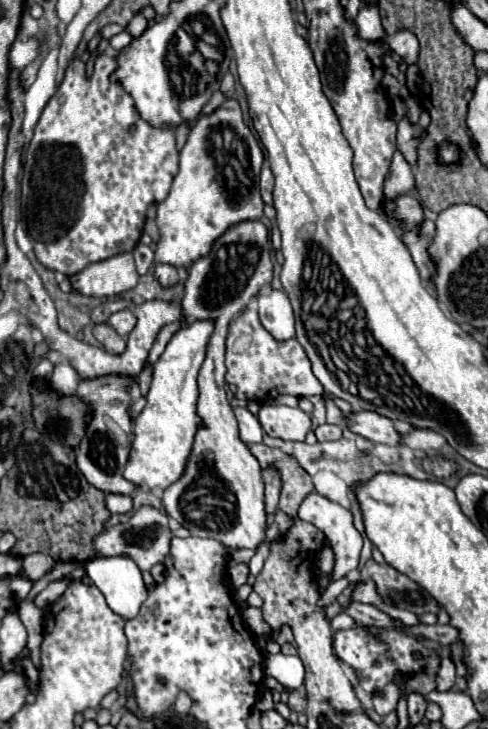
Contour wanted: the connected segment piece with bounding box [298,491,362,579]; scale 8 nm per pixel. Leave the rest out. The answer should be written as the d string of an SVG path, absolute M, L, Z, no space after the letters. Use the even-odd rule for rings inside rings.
M312 491L304 499L304 503L300 505L298 517L304 519L304 521L308 521L308 523L312 523L314 527L318 527L326 535L326 539L332 543L332 549L336 553L336 565L334 565L334 571L332 571L332 579L346 577L350 571L354 571L358 567L358 559L360 559L360 551L362 551L362 535L354 527L350 509L342 507L340 503L334 503L334 501L326 499L318 491Z

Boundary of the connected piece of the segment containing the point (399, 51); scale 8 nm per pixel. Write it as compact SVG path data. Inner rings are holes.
M396 31L394 35L388 35L386 41L390 49L406 64L411 65L417 62L420 46L416 35L412 35L412 31Z

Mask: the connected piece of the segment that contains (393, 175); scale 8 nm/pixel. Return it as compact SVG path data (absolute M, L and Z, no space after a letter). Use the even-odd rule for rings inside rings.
M396 151L394 159L392 159L392 165L390 165L390 171L386 175L386 181L384 181L384 197L394 201L400 195L410 193L412 189L414 189L412 167L406 163L402 153Z

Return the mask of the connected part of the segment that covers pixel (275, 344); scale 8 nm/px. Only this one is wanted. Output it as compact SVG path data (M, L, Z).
M254 309L242 311L232 323L226 337L226 383L236 385L236 397L246 401L272 401L278 395L312 397L322 395L324 387L314 377L310 359L296 339L278 341L260 323Z

